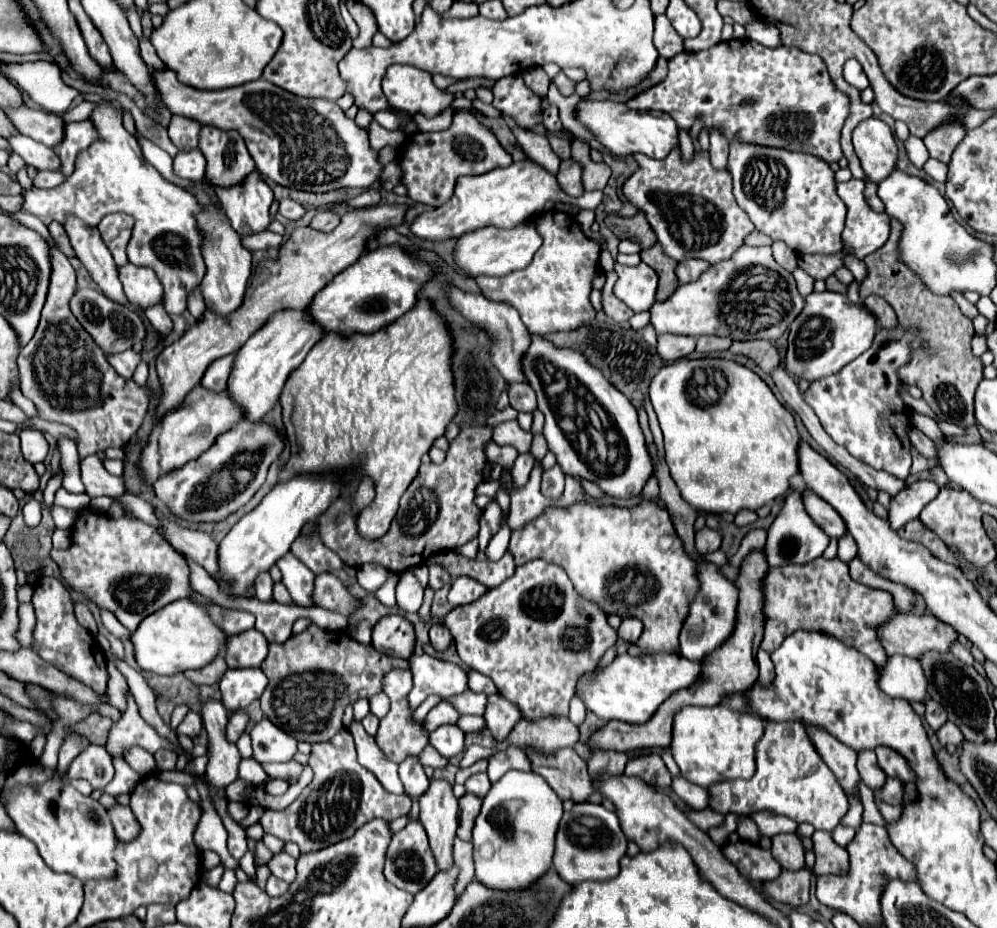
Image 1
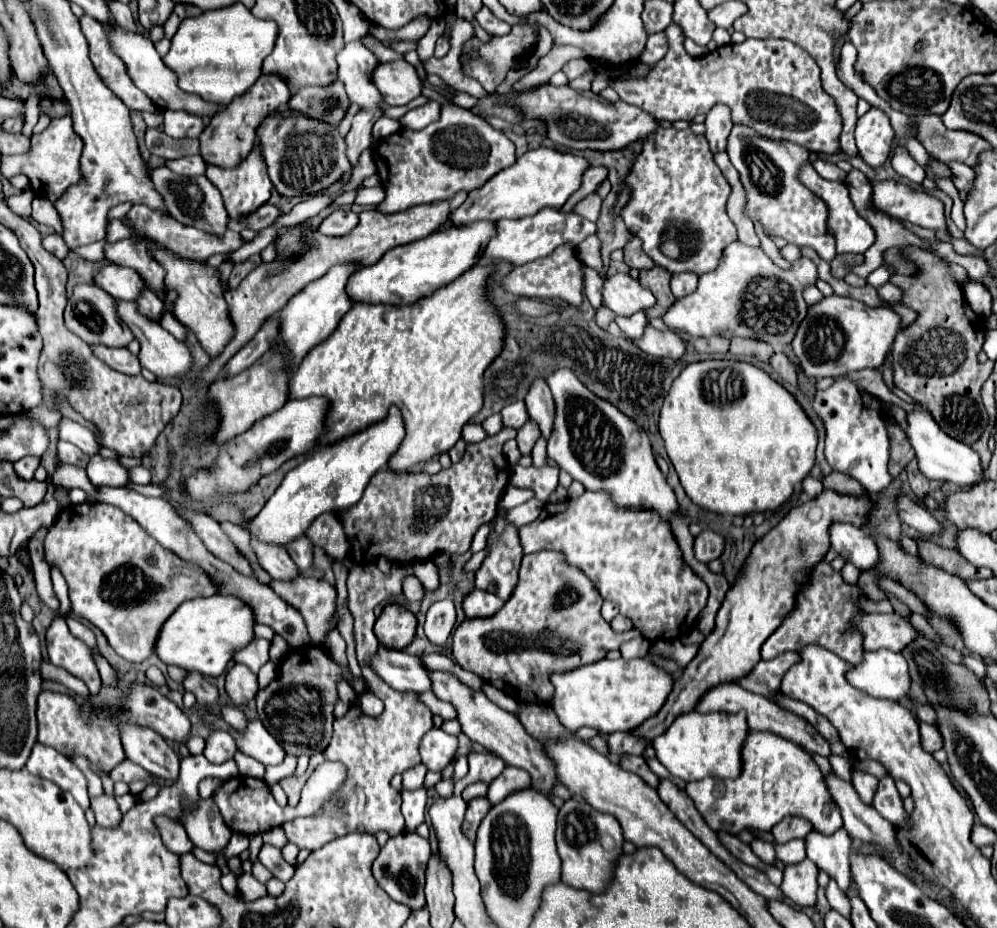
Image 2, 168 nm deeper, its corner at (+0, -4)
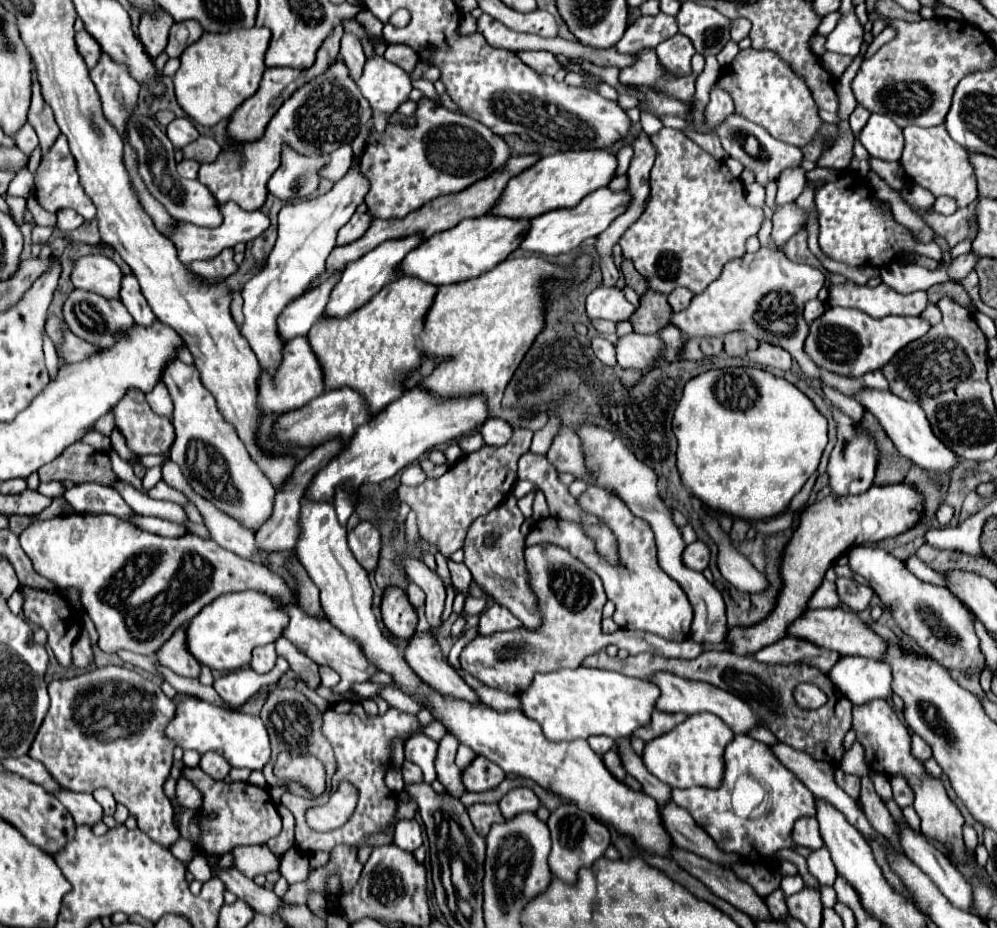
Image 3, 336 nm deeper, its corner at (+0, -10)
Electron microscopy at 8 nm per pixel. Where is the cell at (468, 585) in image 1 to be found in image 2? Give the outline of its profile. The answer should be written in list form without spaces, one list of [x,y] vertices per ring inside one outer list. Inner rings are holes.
[[[470,590],[462,600],[462,610],[468,618],[486,618],[502,608],[502,600],[498,596],[484,590]]]

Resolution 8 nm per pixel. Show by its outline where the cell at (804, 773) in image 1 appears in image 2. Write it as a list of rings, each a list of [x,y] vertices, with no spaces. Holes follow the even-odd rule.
[[[770,732],[748,734],[742,748],[742,774],[736,780],[706,778],[688,782],[686,792],[710,828],[730,834],[748,828],[770,830],[786,816],[800,816],[822,834],[834,834],[842,828],[840,808],[830,798],[826,780],[814,758],[808,752],[802,752],[792,740]]]

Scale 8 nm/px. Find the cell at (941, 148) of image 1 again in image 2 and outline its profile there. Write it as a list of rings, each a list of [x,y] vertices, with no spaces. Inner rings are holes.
[[[958,160],[948,162],[948,168],[952,170],[952,182],[954,182],[954,186],[960,192],[968,192],[970,184],[972,184],[972,178],[974,178],[974,170],[970,166],[958,162]]]

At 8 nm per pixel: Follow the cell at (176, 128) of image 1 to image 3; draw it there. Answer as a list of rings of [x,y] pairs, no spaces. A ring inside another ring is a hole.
[[[176,118],[166,126],[166,136],[174,144],[174,148],[184,148],[194,142],[200,134],[188,118]]]

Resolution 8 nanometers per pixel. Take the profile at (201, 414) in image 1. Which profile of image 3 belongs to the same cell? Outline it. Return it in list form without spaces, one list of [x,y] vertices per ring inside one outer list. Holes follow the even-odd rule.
[[[298,336],[286,342],[286,354],[282,358],[282,366],[278,368],[278,374],[274,376],[274,382],[270,382],[266,374],[262,374],[260,386],[262,390],[258,394],[258,402],[262,406],[264,416],[274,414],[274,412],[296,410],[324,392],[324,370],[318,356],[312,352],[312,346],[306,336]]]

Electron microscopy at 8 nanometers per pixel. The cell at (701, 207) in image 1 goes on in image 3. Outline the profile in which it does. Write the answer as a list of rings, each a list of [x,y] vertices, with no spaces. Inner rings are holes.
[[[662,128],[652,142],[658,150],[654,168],[650,172],[650,192],[652,200],[644,214],[622,234],[620,246],[622,256],[634,262],[634,268],[648,280],[648,288],[660,294],[670,294],[676,286],[684,286],[694,294],[700,294],[710,282],[714,282],[724,264],[746,254],[746,240],[758,234],[764,212],[746,202],[744,184],[734,178],[722,160],[712,158],[698,144],[688,140],[680,130]]]

